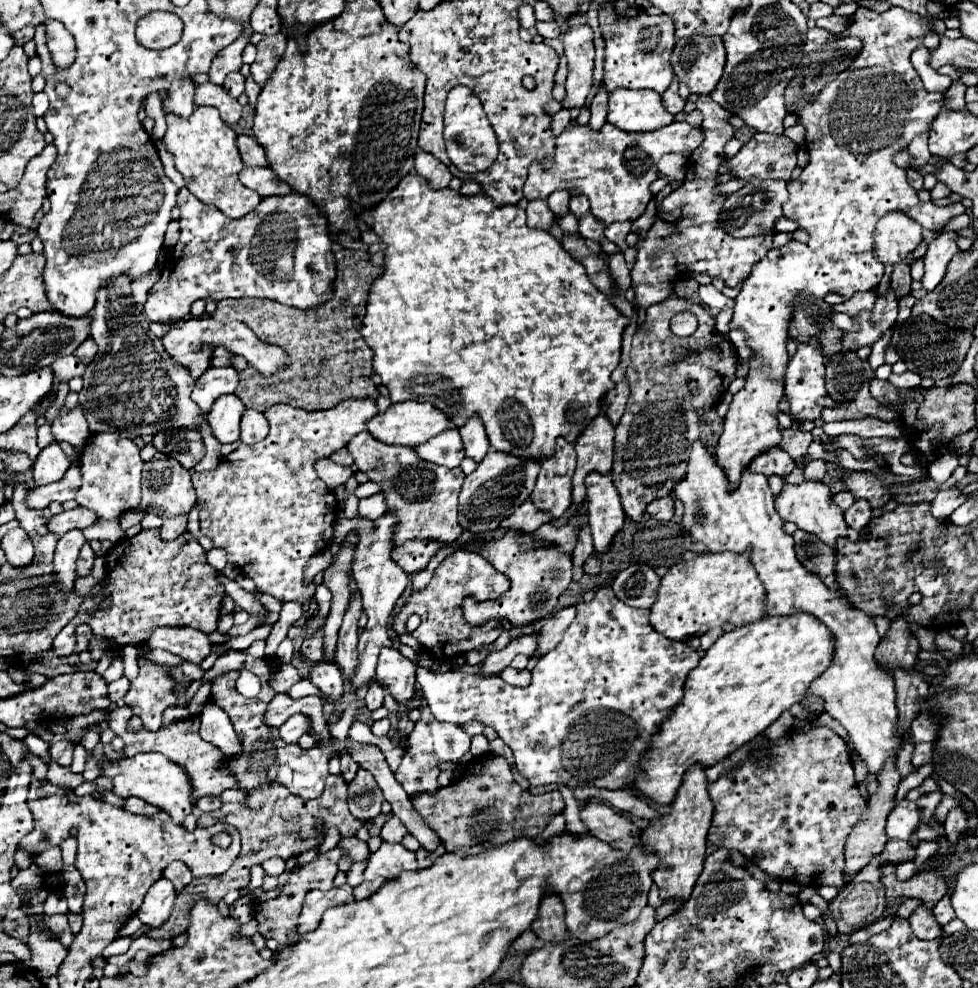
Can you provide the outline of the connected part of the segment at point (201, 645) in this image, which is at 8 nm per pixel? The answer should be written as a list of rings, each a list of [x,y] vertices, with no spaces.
[[[160,628],[160,630],[154,630],[152,638],[148,640],[148,646],[168,650],[168,652],[178,654],[184,660],[194,662],[194,664],[200,664],[212,652],[210,638],[196,628]]]

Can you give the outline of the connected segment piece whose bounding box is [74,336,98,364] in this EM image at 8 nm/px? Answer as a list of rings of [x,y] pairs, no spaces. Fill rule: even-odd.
[[[88,336],[88,338],[82,342],[82,346],[80,346],[80,348],[76,348],[76,352],[74,352],[74,354],[76,354],[84,364],[90,364],[90,362],[94,360],[96,352],[98,352],[98,346],[96,346],[96,342]]]

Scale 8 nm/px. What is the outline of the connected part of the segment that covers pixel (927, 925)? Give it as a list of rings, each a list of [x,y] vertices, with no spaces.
[[[918,906],[908,920],[910,920],[910,924],[912,924],[914,934],[916,934],[920,940],[934,940],[934,938],[940,938],[940,936],[942,936],[940,924],[936,922],[934,914],[932,914],[928,908],[924,908],[924,906]]]

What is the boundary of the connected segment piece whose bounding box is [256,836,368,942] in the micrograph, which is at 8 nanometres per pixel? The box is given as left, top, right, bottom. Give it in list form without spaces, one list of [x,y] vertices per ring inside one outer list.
[[[356,836],[352,838],[342,838],[338,848],[330,850],[330,852],[324,852],[324,854],[318,854],[312,862],[304,864],[304,866],[298,866],[298,868],[292,868],[290,870],[290,878],[286,880],[284,884],[284,890],[278,898],[274,900],[264,900],[264,902],[258,902],[258,908],[256,908],[256,922],[262,926],[264,922],[270,922],[270,930],[258,930],[264,938],[276,938],[278,942],[284,942],[290,934],[296,932],[296,926],[298,926],[298,916],[300,916],[300,908],[302,908],[302,902],[304,902],[304,896],[318,888],[318,890],[330,890],[332,888],[332,882],[334,882],[334,876],[338,874],[338,860],[342,858],[342,854],[348,852],[348,856],[358,862],[358,860],[364,860],[368,856],[368,846],[364,842],[360,842]]]

